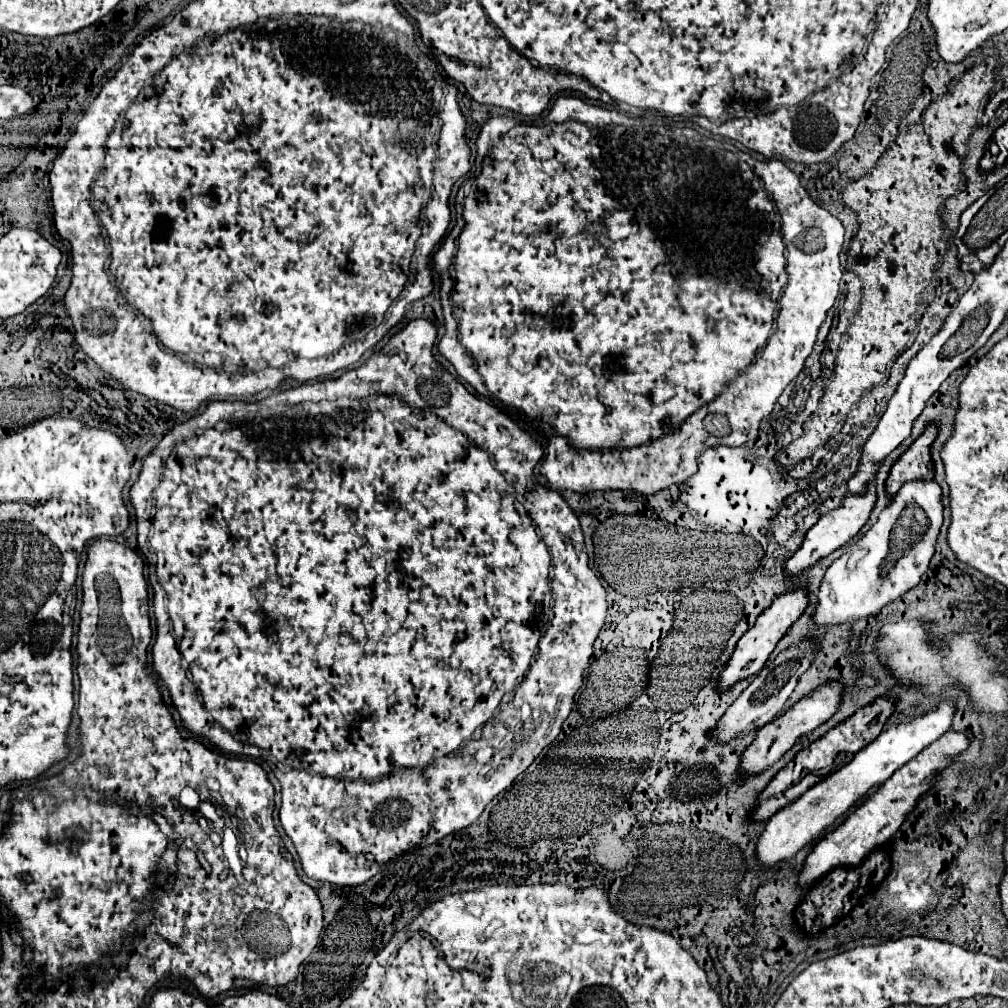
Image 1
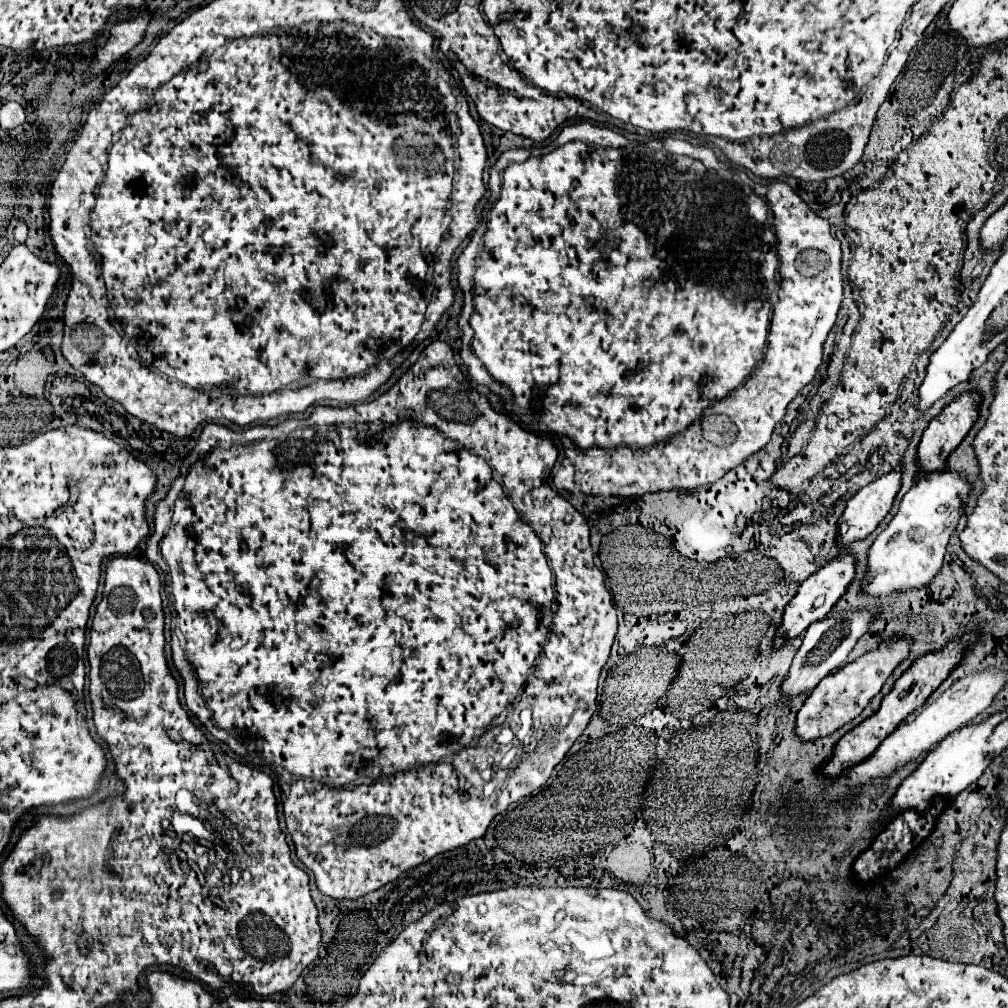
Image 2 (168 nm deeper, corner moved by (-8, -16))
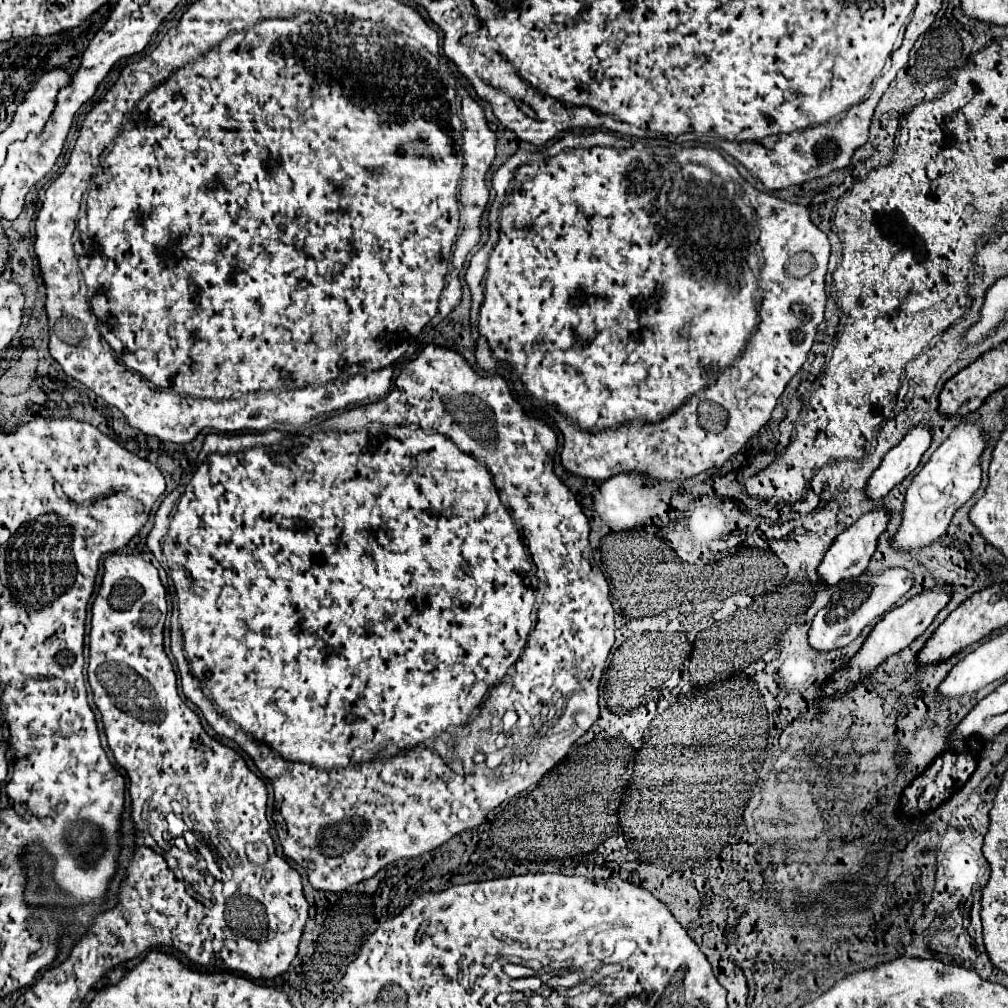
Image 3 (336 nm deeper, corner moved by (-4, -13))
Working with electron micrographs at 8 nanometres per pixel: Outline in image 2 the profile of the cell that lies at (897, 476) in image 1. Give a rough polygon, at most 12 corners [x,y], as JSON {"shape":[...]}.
{"shape":[[957,396],[923,432],[917,480],[947,466],[979,412]]}

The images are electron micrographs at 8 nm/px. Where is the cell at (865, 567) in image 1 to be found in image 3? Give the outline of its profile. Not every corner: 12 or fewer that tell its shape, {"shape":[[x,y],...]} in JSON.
{"shape":[[961,421],[907,489],[895,549],[945,533],[979,489],[987,439]]}

